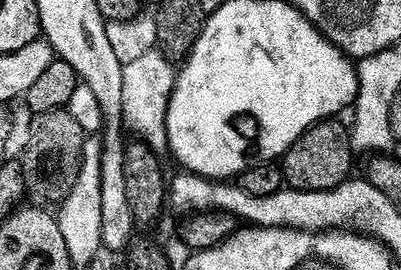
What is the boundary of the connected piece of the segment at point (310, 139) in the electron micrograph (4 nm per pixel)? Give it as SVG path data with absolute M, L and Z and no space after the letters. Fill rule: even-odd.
M340 119L319 121L296 140L282 158L284 179L289 190L298 193L321 193L345 185L352 173L352 135Z

